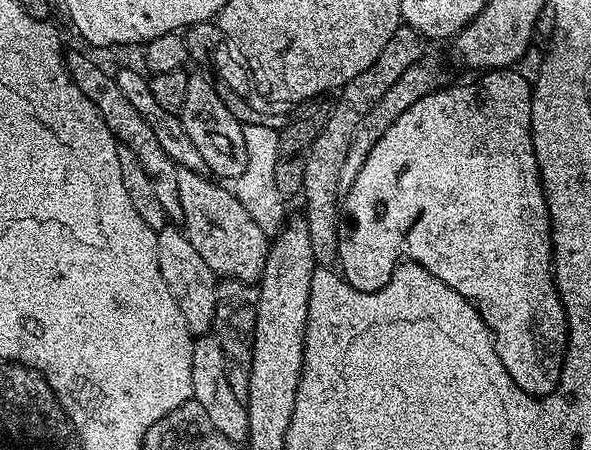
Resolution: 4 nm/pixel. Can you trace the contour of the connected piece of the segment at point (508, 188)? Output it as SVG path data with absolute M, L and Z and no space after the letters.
M503 68L491 70L477 75L475 82L467 86L454 86L451 90L435 88L424 95L412 108L400 112L396 120L376 140L372 152L368 152L368 160L364 160L364 168L352 180L352 188L344 196L344 225L338 231L338 261L340 273L352 288L360 292L376 292L390 279L396 263L399 261L398 246L411 262L418 262L432 276L444 280L448 288L460 292L460 296L470 299L478 308L478 313L486 321L494 340L494 347L512 380L525 392L541 396L550 394L558 387L562 375L562 362L566 359L566 310L558 295L558 285L554 282L554 251L550 241L550 213L546 207L546 193L542 190L542 173L538 171L538 161L534 155L534 145L530 135L530 95L532 82L528 77L517 74L517 69Z

